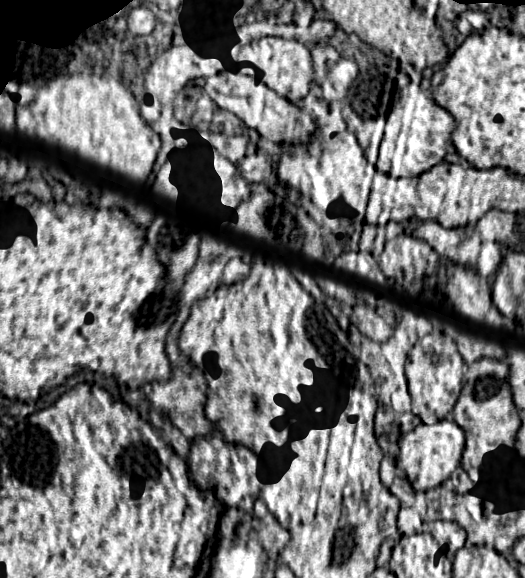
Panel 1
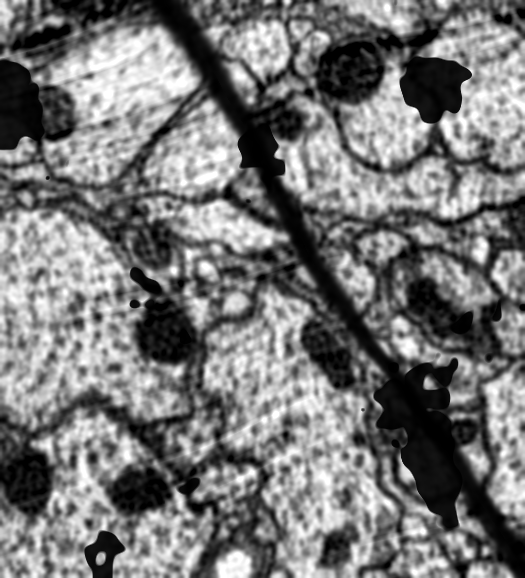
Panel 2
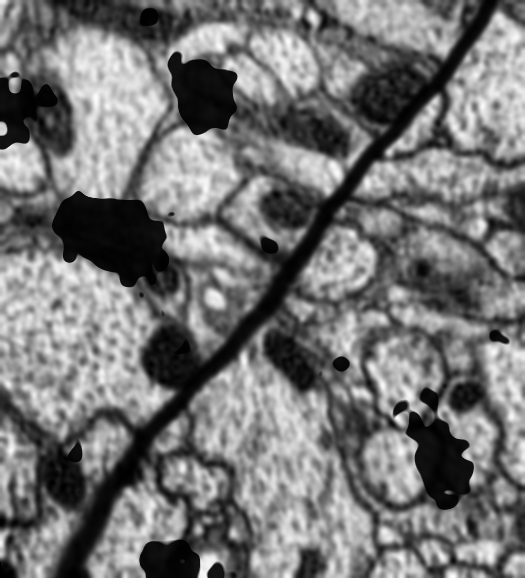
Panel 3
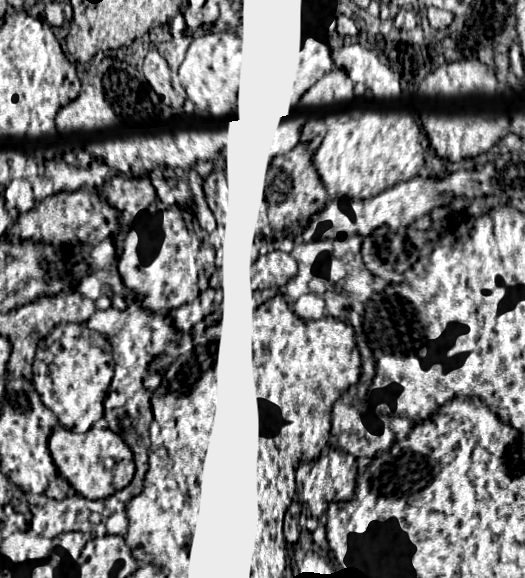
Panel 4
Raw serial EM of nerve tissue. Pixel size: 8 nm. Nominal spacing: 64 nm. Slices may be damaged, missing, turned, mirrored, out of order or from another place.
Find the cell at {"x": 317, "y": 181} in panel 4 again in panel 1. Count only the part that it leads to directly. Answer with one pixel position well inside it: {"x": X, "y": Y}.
{"x": 263, "y": 226}

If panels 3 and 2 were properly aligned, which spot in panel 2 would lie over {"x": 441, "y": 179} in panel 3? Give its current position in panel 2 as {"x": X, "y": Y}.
{"x": 437, "y": 190}

